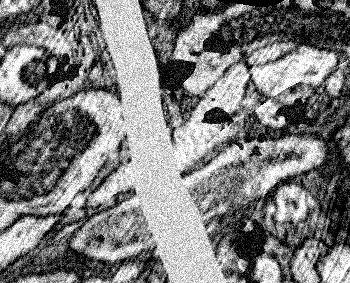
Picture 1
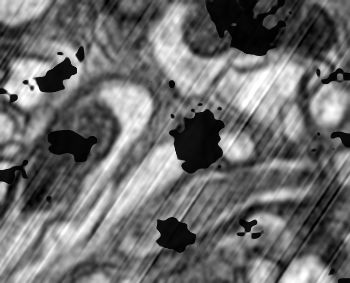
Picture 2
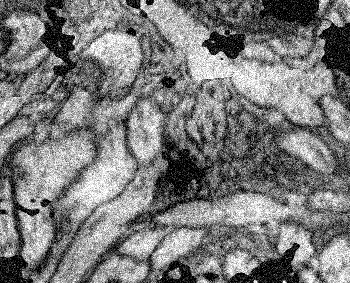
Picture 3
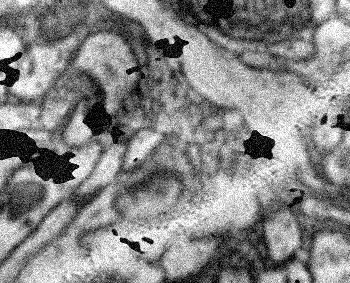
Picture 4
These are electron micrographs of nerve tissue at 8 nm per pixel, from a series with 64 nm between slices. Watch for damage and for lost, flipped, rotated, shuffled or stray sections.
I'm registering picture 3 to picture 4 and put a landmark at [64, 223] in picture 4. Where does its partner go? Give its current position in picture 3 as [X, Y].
[87, 214]

